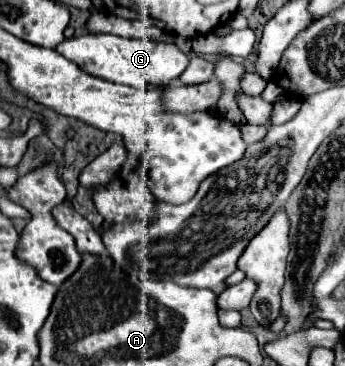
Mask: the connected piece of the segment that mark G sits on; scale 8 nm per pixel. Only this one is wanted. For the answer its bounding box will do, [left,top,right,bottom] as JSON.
[55,33,189,87]

